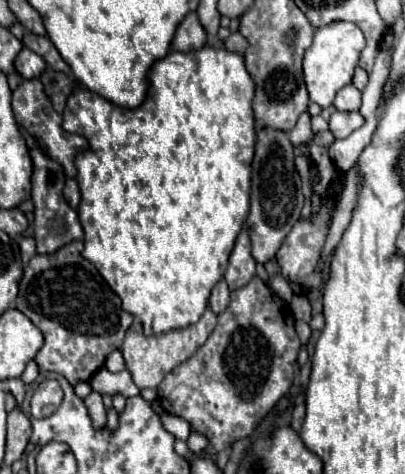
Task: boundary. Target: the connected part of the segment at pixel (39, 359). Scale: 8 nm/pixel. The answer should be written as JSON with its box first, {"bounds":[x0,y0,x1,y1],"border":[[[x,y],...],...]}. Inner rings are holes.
{"bounds":[16,241,134,385],"border":[[[74,241],[56,253],[36,253],[24,269],[16,299],[16,309],[44,333],[44,347],[34,361],[42,371],[64,375],[70,385],[88,381],[104,365],[108,353],[122,345],[134,319],[122,309],[120,297],[108,287],[96,267],[82,257],[82,249],[82,241]]]}

